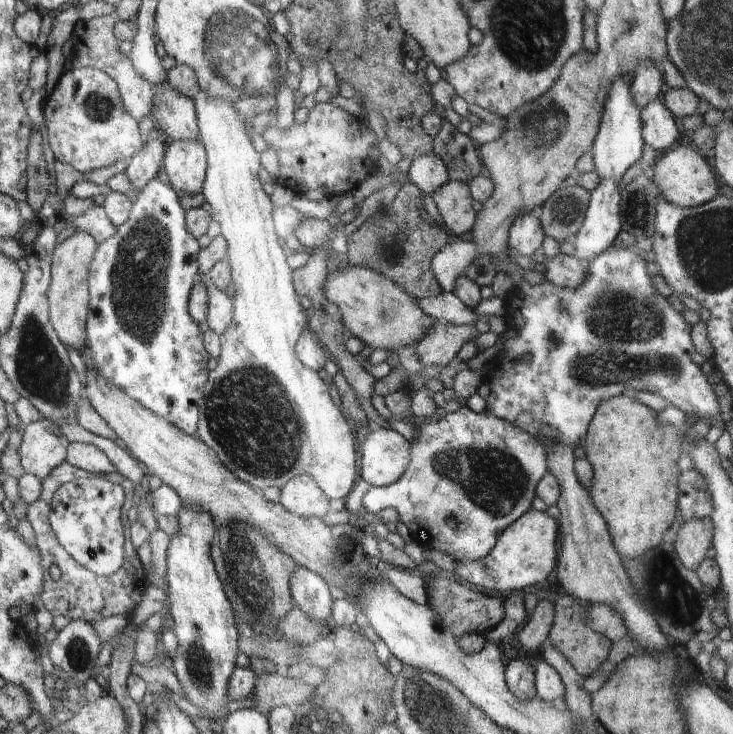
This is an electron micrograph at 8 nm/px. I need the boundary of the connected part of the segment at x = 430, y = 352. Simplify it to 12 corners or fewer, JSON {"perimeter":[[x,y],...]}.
{"perimeter":[[437,321],[415,347],[423,365],[446,367],[476,325]]}

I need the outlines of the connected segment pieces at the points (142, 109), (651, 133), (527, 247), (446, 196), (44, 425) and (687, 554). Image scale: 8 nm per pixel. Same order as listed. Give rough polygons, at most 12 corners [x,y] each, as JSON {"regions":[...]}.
{"regions":[[[115,14],[76,23],[74,36],[94,66],[115,80],[126,112],[152,115],[155,89],[120,52]],[[658,99],[640,112],[642,138],[665,152],[682,137]],[[541,207],[518,216],[509,228],[508,249],[532,257],[545,237]],[[449,180],[433,198],[451,234],[476,222],[470,188]],[[54,421],[26,425],[18,448],[24,472],[45,479],[68,444]],[[692,518],[678,530],[675,548],[696,572],[713,546],[711,518]]]}

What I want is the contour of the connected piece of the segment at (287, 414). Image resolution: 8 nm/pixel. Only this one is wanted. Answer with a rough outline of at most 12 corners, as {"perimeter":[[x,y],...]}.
{"perimeter":[[193,101],[232,324],[197,437],[257,492],[353,490],[356,437],[318,371],[232,101]]}

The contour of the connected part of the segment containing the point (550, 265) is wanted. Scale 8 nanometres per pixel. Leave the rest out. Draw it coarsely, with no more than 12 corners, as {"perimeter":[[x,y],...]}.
{"perimeter":[[558,252],[544,260],[546,281],[572,288],[588,283],[585,264]]}

